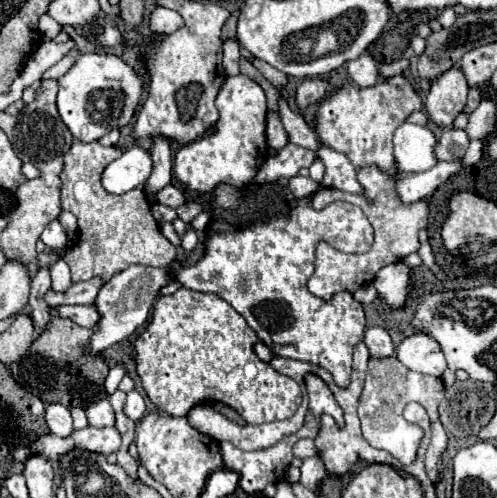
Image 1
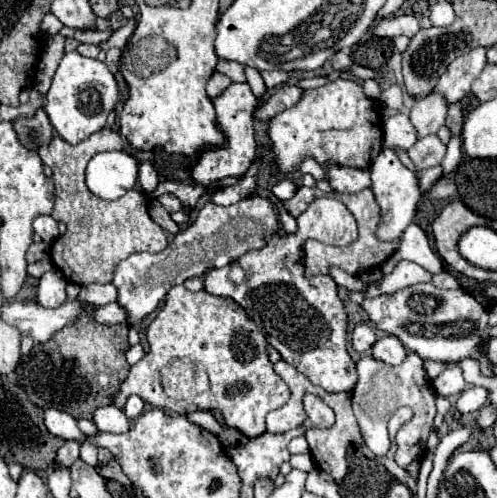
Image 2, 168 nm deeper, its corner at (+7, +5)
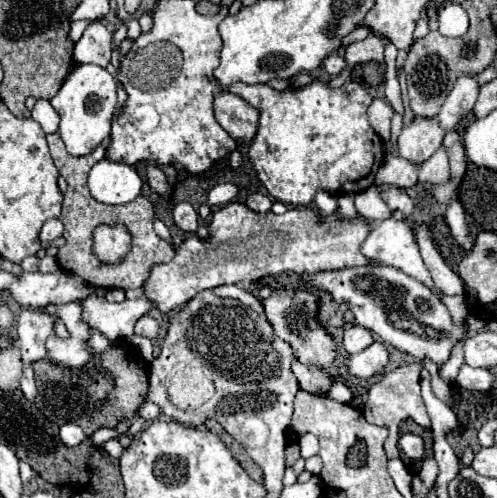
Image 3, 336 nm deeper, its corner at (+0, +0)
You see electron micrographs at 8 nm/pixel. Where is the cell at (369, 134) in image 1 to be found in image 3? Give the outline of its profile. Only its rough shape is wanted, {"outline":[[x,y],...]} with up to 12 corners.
{"outline":[[356,82],[232,84],[272,198],[356,194],[384,160]]}

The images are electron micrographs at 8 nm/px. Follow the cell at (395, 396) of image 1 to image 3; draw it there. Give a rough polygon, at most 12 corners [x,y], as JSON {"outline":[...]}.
{"outline":[[420,362],[396,368],[368,392],[364,418],[386,426],[384,450],[400,458],[398,424],[430,428]]}

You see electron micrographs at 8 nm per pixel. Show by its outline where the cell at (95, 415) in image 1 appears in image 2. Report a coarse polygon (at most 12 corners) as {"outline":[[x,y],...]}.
{"outline":[[113,405],[93,411],[99,431],[125,433],[129,419]]}

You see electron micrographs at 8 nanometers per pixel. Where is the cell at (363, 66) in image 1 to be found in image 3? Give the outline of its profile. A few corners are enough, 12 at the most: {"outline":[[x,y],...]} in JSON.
{"outline":[[328,56],[322,62],[330,76],[338,76],[346,62],[340,56]]}

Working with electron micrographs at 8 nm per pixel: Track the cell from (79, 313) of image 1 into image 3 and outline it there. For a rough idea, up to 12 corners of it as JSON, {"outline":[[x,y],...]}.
{"outline":[[148,314],[136,322],[136,334],[154,338],[158,322]]}

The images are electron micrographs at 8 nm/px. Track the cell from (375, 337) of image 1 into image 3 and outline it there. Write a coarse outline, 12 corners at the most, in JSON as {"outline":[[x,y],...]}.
{"outline":[[360,326],[344,330],[346,352],[362,352],[372,344],[372,332]]}

